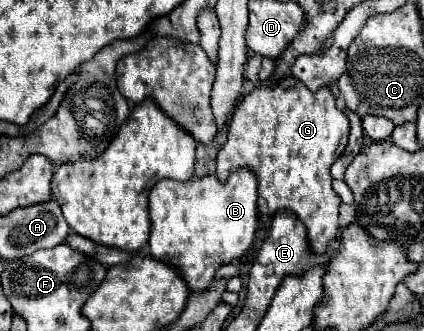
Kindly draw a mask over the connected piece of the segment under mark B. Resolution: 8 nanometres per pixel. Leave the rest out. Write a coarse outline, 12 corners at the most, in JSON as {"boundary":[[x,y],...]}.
{"boundary":[[238,168],[150,192],[150,254],[190,290],[242,258],[256,174]]}

